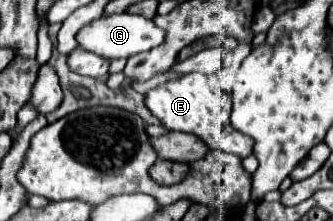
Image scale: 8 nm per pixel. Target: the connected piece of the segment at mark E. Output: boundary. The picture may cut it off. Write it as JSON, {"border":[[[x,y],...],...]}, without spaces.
{"border":[[[188,73],[176,81],[158,85],[156,89],[146,93],[146,107],[170,131],[192,133],[198,139],[202,139],[210,149],[220,149],[224,153],[232,153],[238,157],[252,155],[254,139],[238,133],[230,125],[232,97],[224,91],[212,89],[212,85],[204,73]]]}

